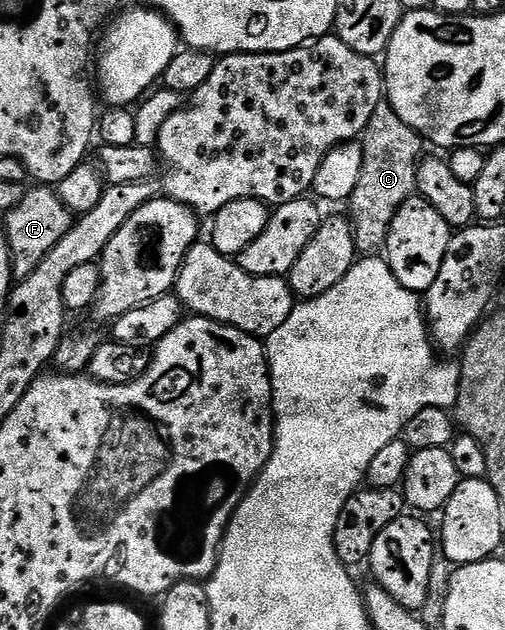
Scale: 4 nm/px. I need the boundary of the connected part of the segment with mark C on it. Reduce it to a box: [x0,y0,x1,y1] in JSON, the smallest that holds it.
[349,101,425,253]

